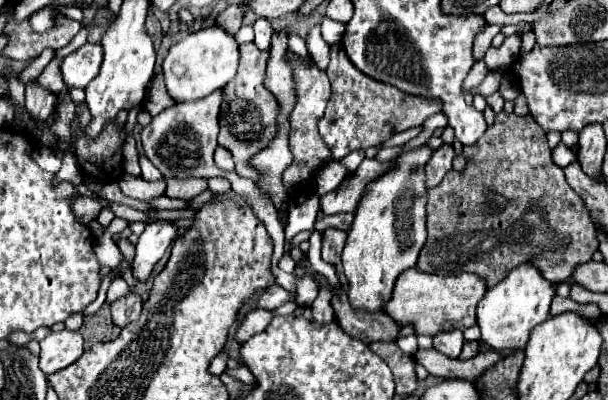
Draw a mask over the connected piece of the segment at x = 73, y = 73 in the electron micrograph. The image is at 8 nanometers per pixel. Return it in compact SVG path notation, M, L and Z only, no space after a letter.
M85 43L71 55L67 55L61 63L63 79L69 87L85 89L87 83L99 73L99 65L103 59L103 49L99 43Z

